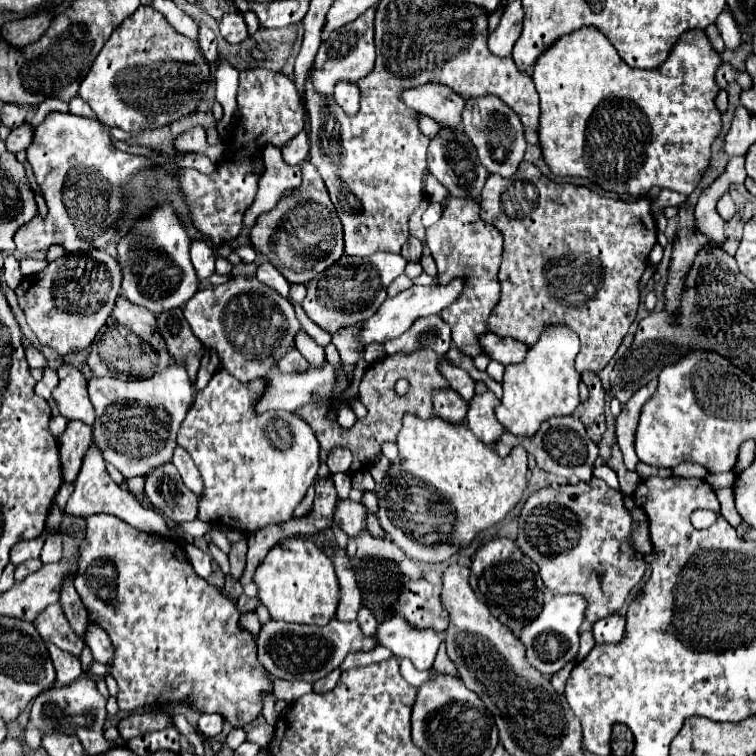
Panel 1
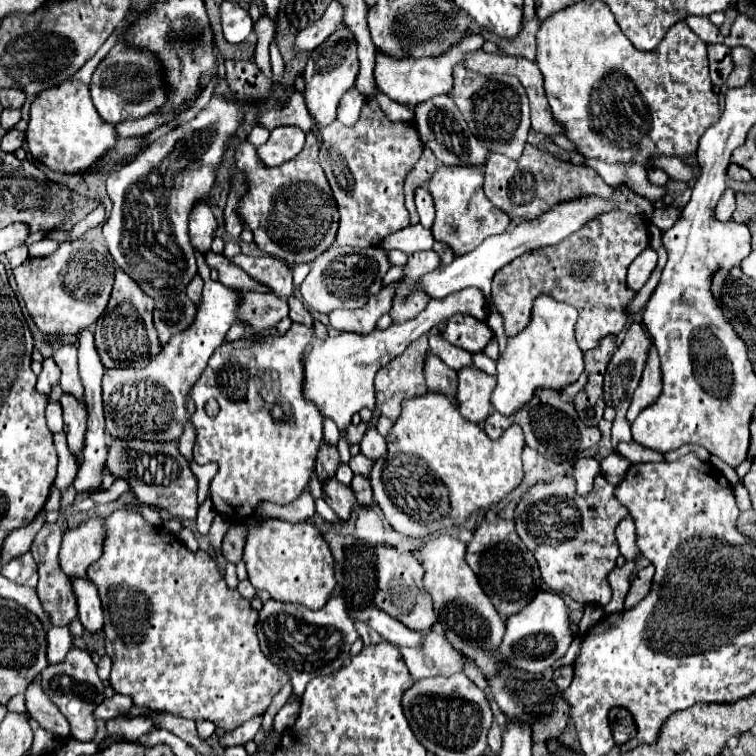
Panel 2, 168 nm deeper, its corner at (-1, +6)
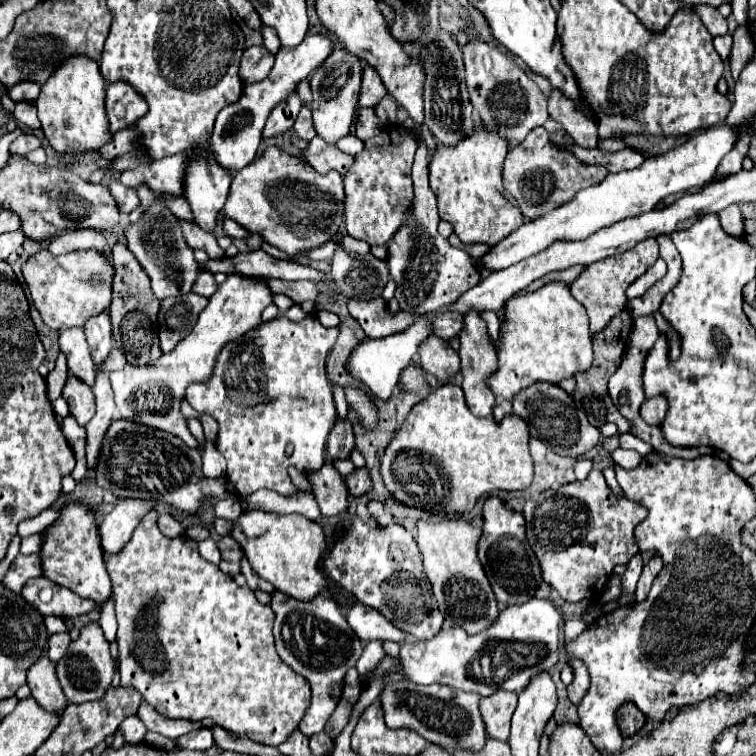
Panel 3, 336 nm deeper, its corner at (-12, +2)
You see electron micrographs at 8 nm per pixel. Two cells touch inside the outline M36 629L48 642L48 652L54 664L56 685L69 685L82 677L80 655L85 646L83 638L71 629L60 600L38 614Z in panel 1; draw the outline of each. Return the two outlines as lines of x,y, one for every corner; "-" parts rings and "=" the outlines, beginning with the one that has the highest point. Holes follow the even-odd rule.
60,600
50,604
41,614
38,614
35,626
44,641
54,643
72,655
81,655
85,642
71,629
=
48,643
50,659
54,664
56,685
69,685
72,681
82,677
82,663
80,657
63,651
54,643

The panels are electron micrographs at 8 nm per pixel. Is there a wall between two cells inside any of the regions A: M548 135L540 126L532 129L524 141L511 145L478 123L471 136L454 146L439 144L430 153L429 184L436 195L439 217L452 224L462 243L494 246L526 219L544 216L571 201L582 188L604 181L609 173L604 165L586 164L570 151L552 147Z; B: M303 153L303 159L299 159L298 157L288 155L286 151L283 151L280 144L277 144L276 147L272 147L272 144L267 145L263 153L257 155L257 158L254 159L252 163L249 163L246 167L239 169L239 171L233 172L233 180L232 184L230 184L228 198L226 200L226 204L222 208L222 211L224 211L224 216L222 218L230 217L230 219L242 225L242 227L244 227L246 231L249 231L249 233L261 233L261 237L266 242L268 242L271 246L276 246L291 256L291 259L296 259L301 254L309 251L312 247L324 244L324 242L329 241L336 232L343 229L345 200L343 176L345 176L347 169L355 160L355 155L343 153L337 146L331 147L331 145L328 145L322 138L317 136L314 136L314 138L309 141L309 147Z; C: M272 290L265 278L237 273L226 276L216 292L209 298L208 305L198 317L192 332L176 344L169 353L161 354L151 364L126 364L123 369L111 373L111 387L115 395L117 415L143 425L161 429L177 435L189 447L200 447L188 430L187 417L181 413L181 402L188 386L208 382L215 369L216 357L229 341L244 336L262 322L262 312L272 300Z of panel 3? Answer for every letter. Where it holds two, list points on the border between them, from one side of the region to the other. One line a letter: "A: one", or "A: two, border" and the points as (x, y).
A: two, border (512, 145), (503, 160), (502, 184), (504, 189), (515, 198), (522, 215), (526, 218)
B: two, border (302, 159), (322, 174), (330, 170), (336, 170), (342, 176)
C: one

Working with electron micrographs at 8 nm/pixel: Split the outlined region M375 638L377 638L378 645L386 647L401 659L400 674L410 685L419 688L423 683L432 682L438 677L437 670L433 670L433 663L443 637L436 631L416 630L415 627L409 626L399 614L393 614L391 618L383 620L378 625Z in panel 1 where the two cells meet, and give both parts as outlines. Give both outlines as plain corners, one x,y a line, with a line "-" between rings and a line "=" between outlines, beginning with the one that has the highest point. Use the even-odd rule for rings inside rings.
393,614
378,625
375,638
401,660
412,661
420,671
433,670
433,663
443,637
433,630
416,630
399,614
=
406,658
401,660
400,674
406,679
407,683
415,688
421,687
423,683
432,682
438,677
437,670
420,671
414,667
412,661

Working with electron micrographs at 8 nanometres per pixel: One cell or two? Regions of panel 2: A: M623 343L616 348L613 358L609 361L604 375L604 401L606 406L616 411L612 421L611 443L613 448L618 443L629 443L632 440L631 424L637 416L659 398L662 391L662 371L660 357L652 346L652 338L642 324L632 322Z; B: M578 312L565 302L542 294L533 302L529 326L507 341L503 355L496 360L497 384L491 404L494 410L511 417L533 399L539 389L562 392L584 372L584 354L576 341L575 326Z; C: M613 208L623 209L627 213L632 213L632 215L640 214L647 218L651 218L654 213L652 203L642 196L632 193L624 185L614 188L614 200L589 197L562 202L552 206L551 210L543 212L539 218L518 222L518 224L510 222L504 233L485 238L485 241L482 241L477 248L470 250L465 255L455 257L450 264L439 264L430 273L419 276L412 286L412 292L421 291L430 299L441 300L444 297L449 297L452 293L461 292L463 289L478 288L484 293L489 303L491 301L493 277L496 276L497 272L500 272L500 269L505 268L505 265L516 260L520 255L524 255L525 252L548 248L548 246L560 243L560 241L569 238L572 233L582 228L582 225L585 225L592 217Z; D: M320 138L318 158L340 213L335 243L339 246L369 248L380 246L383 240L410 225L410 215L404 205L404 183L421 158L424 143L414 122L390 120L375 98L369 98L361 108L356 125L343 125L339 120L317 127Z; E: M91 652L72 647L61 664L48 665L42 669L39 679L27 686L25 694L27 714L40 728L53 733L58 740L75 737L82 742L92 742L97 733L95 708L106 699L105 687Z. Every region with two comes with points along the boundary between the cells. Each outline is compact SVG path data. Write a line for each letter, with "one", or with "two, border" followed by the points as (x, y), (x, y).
A: two, border (651, 345), (640, 380), (628, 402), (625, 418), (629, 424)
B: one
C: one
D: one
E: two, border (38, 679), (40, 687), (68, 721), (72, 735)

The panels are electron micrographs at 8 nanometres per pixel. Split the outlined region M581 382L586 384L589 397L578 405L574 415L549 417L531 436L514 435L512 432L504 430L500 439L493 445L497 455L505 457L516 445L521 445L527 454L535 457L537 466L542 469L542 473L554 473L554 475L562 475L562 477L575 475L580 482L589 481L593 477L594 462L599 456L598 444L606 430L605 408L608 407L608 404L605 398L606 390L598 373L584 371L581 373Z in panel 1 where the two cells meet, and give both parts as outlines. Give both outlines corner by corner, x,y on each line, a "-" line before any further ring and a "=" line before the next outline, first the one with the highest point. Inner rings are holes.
584,371
584,373
581,373
581,382
586,384
589,397
578,405
574,415
583,423
588,436
596,444
599,444
602,434
606,430
605,408
608,407
605,398
606,390
599,374
595,373
595,371
=
575,415
549,417
531,436
514,435
512,432
504,430
500,439
494,443
493,448
497,455
505,457
516,445
521,445
527,454
535,457
537,466
542,469
542,473
554,473
554,475
562,475
562,477
575,475
580,482
589,481
593,477
592,468
595,467
594,462
599,456
598,444
588,436
583,423

